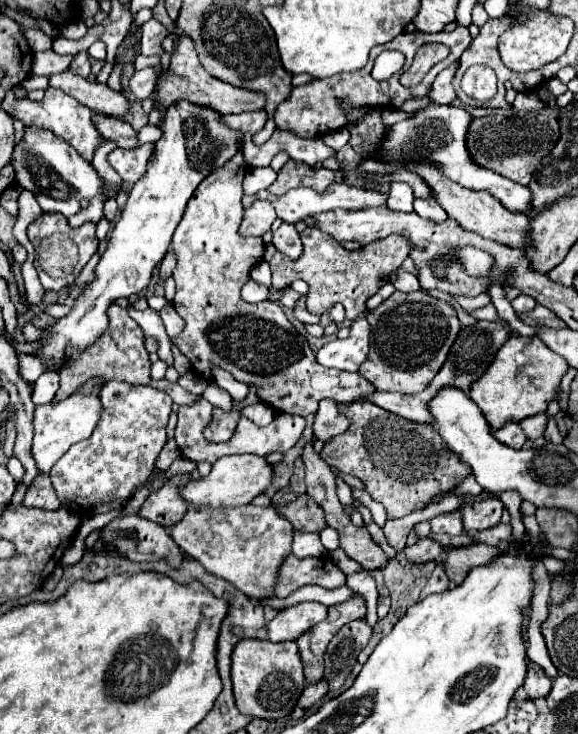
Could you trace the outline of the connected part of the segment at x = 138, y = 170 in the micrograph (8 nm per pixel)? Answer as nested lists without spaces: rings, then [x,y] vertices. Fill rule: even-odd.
[[[152,143],[140,145],[132,151],[114,149],[112,153],[108,153],[108,163],[122,177],[124,187],[130,187],[132,183],[136,183],[136,179],[140,179],[140,175],[144,175],[144,167],[148,165],[150,155],[152,155]]]

